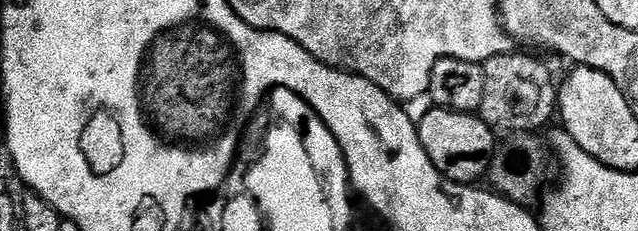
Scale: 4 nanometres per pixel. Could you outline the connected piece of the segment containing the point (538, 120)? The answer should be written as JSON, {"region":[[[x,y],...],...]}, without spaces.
{"region":[[[513,52],[496,54],[483,64],[486,89],[478,116],[497,136],[540,132],[558,110],[558,86],[552,83],[552,74],[536,58]]]}

